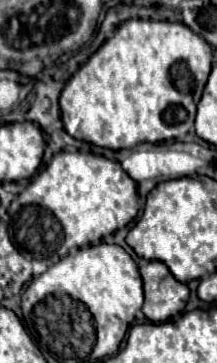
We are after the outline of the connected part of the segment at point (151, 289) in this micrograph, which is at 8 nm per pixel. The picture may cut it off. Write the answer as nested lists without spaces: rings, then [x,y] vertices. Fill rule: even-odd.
[[[147,262],[147,266],[140,267],[140,274],[145,290],[143,314],[151,322],[167,322],[185,310],[189,288],[175,280],[163,262]]]

